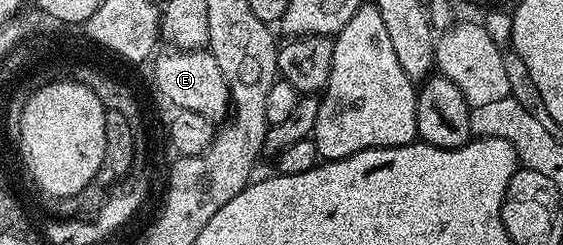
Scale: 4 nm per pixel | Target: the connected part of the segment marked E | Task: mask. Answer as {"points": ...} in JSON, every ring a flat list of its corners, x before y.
{"points":[[173,48,168,52,170,54,158,53,152,63,153,78,157,81,158,92,173,105,173,108,199,112,199,116,207,116,213,123,220,123,230,113,231,103,227,80,223,80,223,72,219,72,215,56,205,48,199,50]]}

